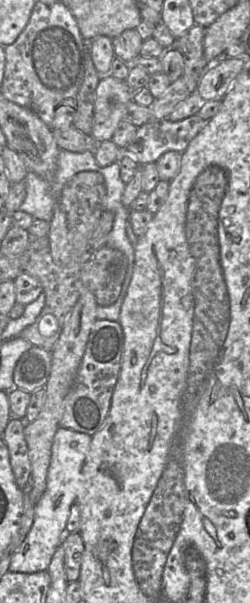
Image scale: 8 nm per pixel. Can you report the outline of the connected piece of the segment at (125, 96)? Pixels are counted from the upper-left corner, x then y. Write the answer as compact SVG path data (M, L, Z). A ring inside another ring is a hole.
M103 75L96 88L93 125L91 138L96 142L109 141L117 126L122 120L126 119L128 104L133 101L133 95L129 91L125 81L118 80L111 75Z

